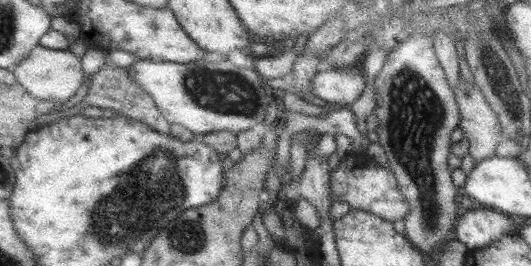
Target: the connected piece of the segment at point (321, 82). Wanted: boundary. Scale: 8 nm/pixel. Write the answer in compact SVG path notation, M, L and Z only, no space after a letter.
M362 68L330 69L315 71L311 75L308 88L309 94L336 106L351 105L363 91L365 75Z

